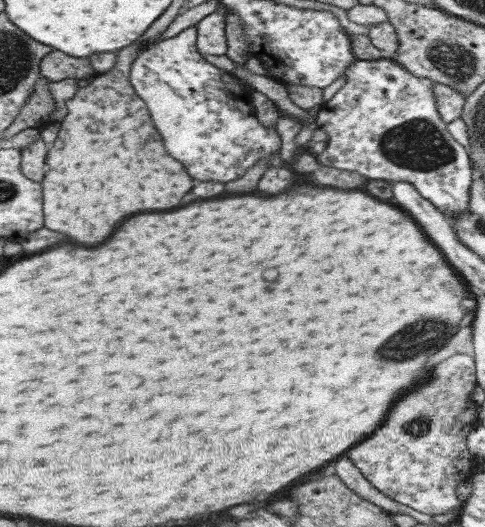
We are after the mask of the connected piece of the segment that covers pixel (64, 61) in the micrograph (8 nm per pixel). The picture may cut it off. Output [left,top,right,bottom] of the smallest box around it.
[39,52,92,82]

